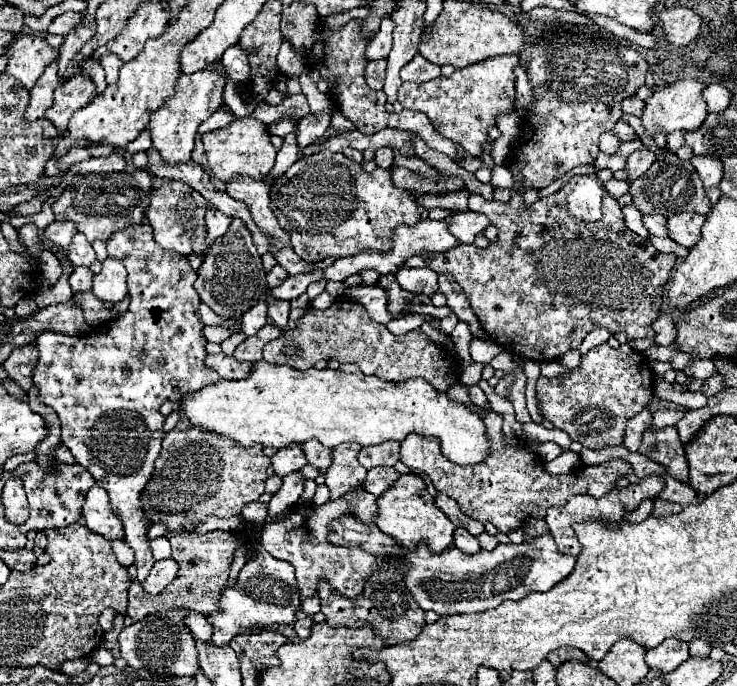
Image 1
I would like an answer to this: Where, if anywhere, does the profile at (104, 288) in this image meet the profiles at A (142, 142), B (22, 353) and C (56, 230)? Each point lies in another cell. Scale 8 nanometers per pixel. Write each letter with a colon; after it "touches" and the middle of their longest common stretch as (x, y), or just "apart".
A: apart
B: apart
C: apart

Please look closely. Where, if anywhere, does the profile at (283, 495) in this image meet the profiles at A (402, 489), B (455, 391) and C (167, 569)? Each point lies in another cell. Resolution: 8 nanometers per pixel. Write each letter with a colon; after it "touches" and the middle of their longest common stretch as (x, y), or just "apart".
A: apart
B: apart
C: apart

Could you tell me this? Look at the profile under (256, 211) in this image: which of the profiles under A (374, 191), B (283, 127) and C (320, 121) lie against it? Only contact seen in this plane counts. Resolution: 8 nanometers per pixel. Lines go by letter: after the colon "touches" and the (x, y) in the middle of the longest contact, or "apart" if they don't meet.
A: touches (275, 215)
B: apart
C: apart

